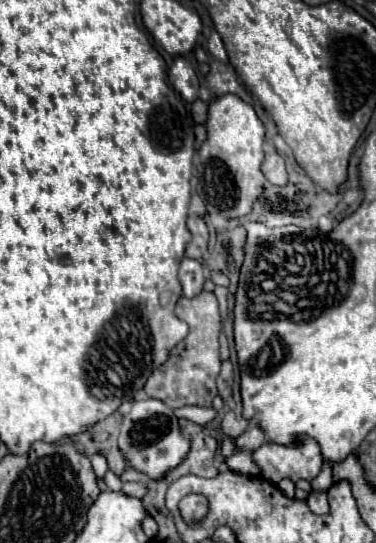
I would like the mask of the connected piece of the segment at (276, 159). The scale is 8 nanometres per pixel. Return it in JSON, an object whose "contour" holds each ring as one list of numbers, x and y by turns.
{"contour":[[269,149,269,151,265,153,261,171,263,171,263,175,265,175,273,185,285,185,285,183,287,183,285,161,283,161,283,157,281,157,275,149]]}

